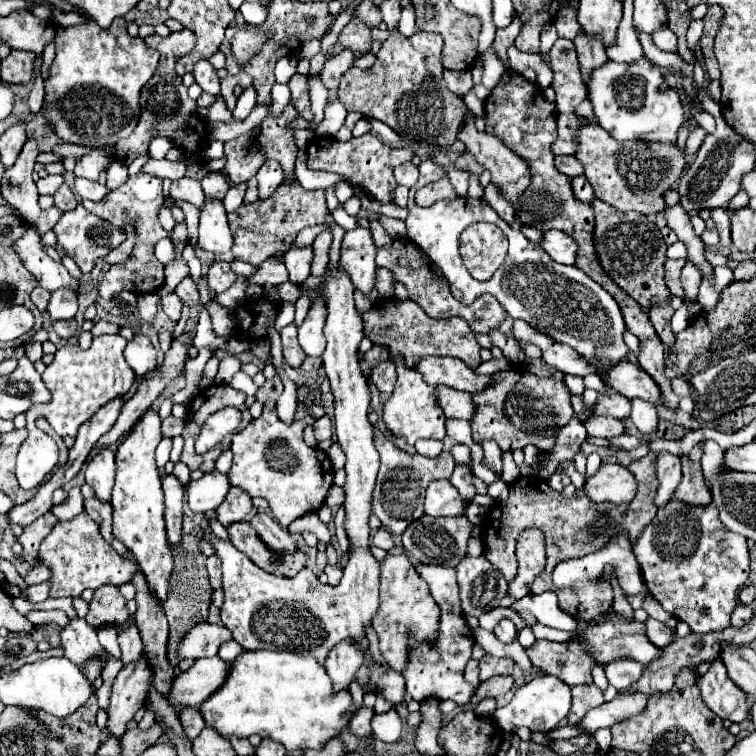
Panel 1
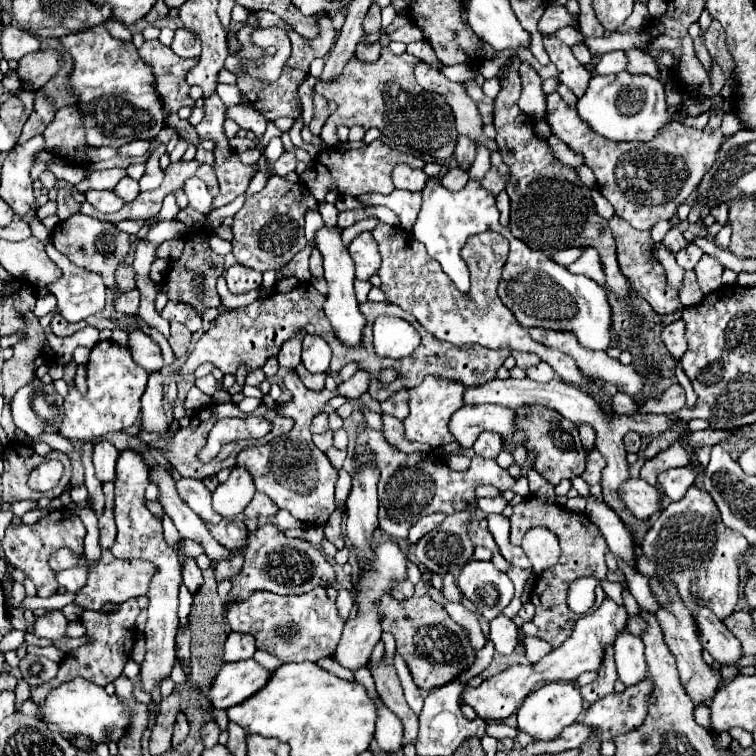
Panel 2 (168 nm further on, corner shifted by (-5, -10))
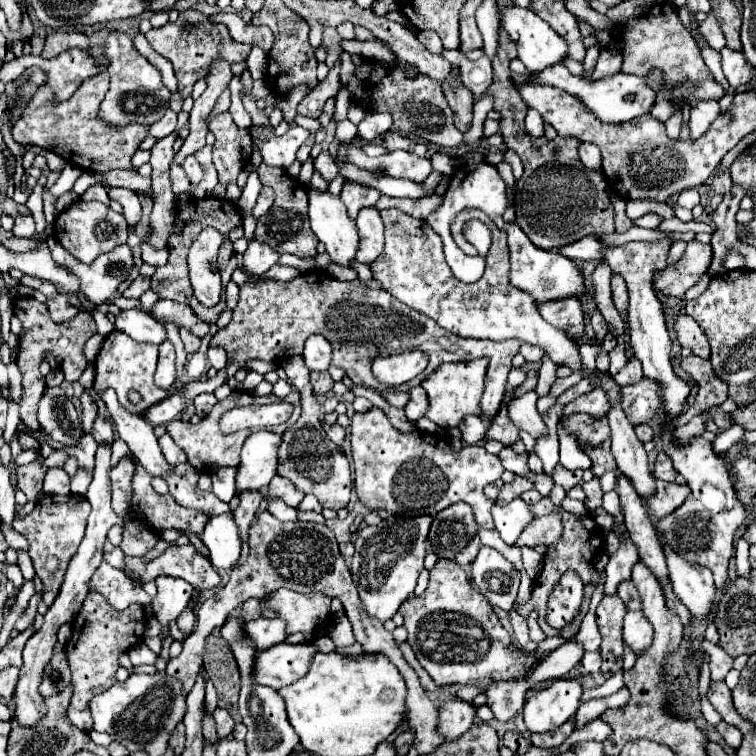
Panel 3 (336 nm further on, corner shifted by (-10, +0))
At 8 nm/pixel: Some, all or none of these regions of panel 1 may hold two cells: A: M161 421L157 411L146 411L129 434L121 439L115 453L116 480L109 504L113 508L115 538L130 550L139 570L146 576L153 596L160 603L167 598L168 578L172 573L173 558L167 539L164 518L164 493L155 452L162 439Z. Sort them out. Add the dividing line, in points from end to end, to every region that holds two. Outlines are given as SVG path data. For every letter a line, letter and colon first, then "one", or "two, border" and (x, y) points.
A: one

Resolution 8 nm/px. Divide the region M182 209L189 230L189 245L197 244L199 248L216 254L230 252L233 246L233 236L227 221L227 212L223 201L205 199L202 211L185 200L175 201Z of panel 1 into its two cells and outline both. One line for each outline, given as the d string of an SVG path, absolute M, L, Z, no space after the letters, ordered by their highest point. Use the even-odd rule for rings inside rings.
M206 197L205 206L200 211L198 231L197 246L200 249L214 255L231 251L233 236L223 201L211 201Z
M185 200L175 201L175 204L182 209L187 225L187 230L189 230L189 245L194 246L197 244L197 238L199 235L198 225L199 225L199 216L200 211L190 204L190 202L185 202Z

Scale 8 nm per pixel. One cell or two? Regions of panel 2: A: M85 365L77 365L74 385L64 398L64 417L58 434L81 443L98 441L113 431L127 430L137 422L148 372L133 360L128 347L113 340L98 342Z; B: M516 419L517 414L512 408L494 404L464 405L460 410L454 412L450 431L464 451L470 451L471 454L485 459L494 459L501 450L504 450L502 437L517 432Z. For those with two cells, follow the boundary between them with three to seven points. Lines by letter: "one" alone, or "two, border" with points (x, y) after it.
A: two, border (86, 364), (86, 391), (82, 395), (74, 384)
B: two, border (502, 436), (496, 431), (484, 430), (476, 438), (470, 450)

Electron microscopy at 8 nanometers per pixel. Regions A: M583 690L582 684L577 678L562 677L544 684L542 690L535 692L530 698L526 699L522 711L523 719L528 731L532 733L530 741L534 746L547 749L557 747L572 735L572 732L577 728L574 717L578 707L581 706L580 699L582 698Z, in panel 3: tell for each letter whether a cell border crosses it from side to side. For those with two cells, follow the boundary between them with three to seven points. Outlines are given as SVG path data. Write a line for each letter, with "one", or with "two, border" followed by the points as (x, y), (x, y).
A: two, border (573, 720), (566, 720), (555, 729), (549, 731), (535, 731), (532, 733)

